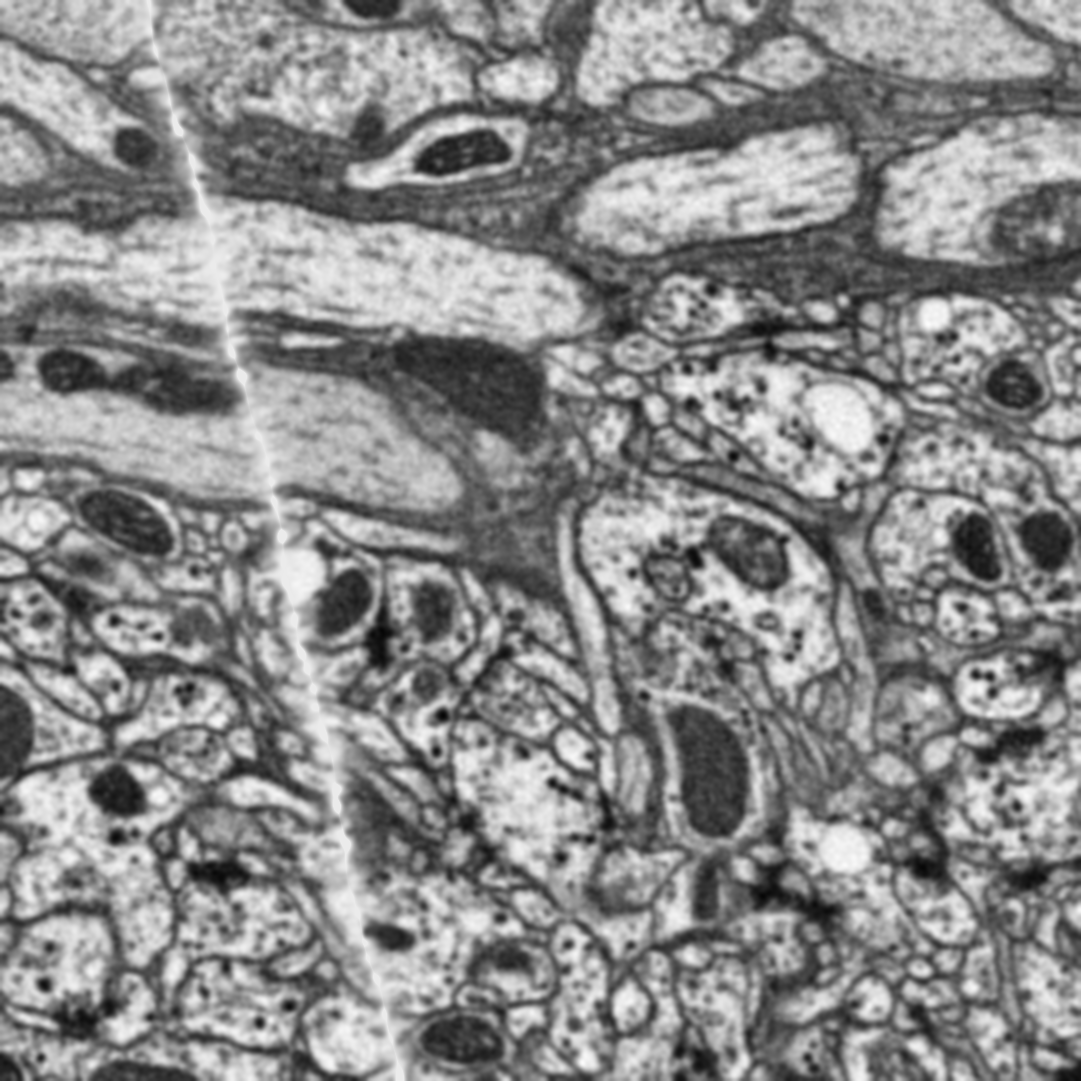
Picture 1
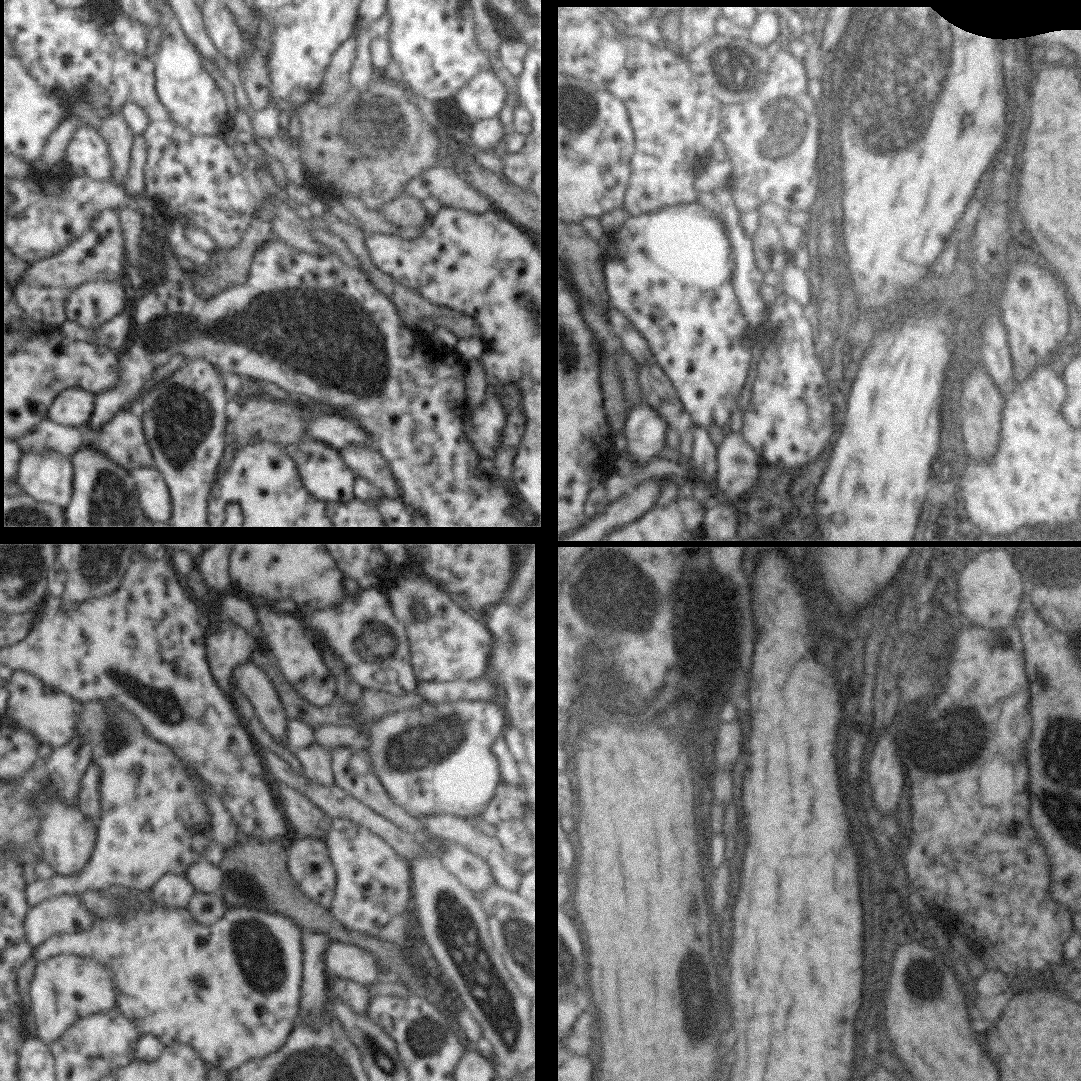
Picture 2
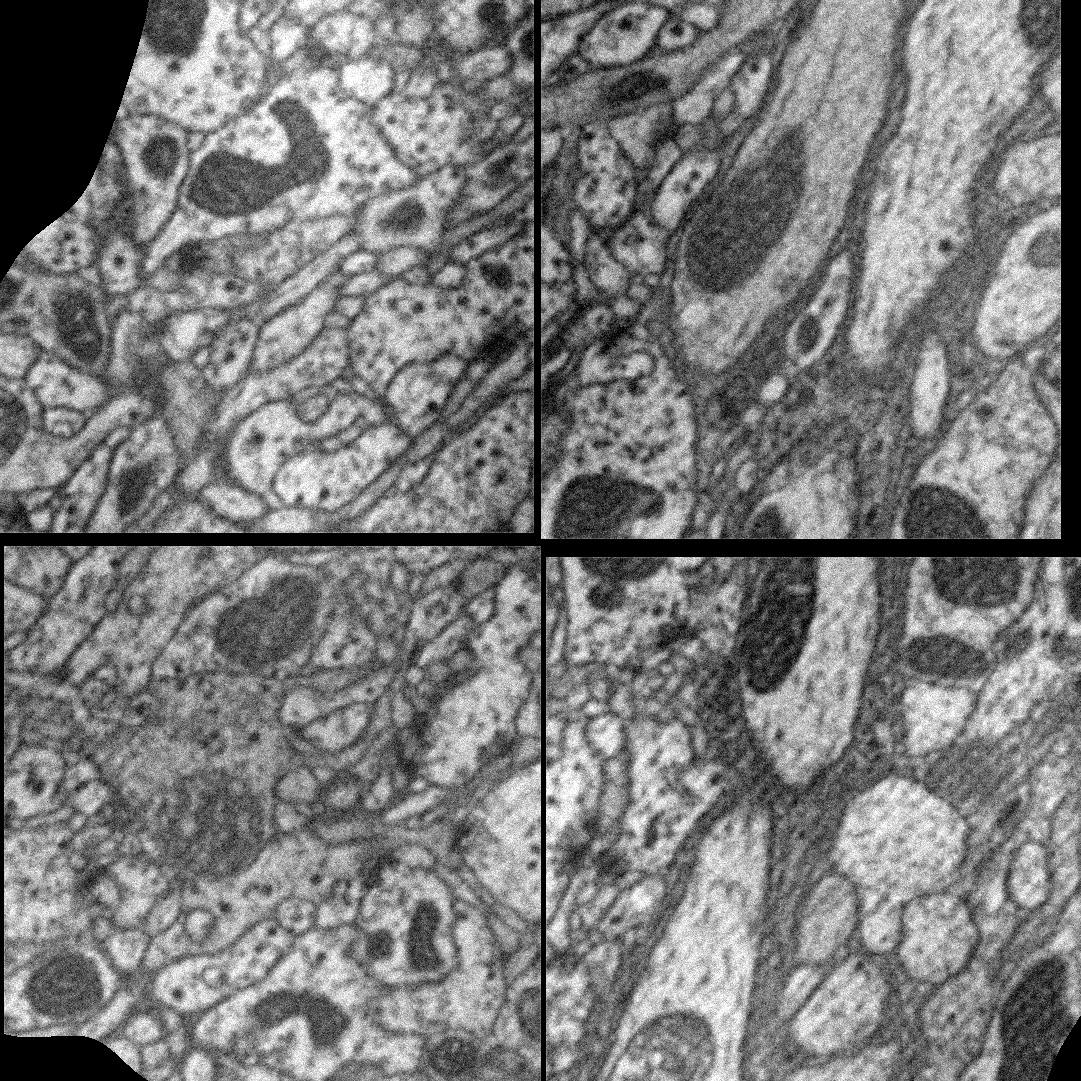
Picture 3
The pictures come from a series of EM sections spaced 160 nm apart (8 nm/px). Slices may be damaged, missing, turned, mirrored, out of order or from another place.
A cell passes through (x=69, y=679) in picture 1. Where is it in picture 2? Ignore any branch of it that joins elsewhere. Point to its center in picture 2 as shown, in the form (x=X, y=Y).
(x=354, y=993)

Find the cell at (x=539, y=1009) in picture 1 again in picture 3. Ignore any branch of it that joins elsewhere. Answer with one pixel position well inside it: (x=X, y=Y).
(x=55, y=384)

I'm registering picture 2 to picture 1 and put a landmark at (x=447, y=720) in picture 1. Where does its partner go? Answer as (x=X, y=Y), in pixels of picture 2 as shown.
(x=336, y=618)

